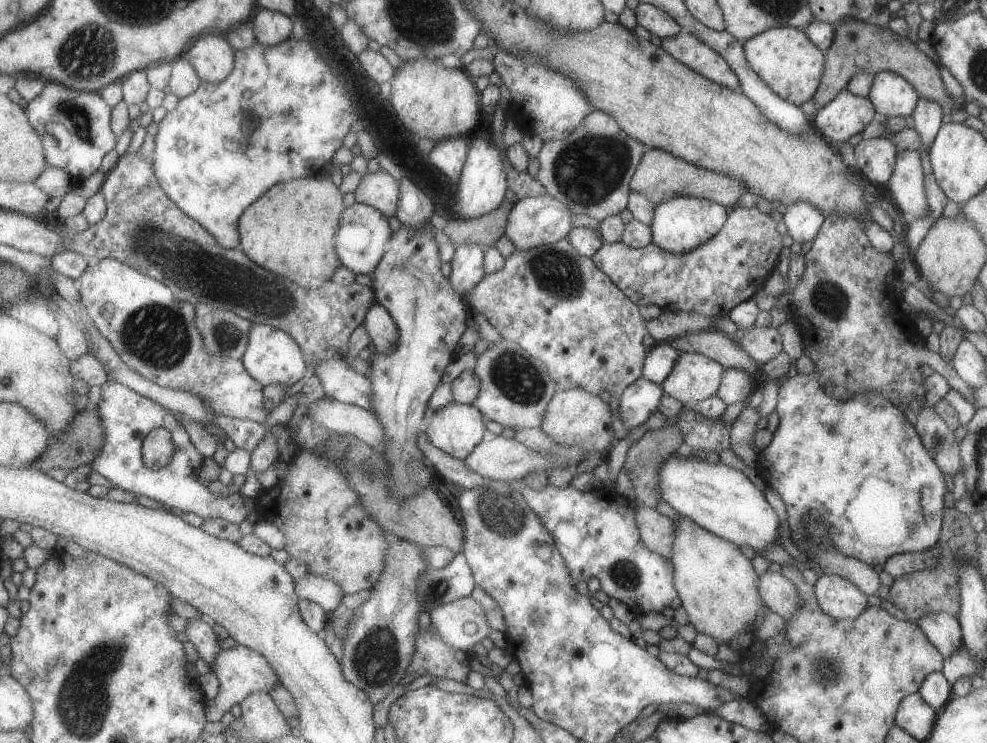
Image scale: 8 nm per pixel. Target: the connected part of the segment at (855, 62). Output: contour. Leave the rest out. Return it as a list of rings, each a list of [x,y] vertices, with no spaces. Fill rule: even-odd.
[[[845,17],[834,28],[834,35],[830,47],[824,53],[824,71],[815,94],[812,96],[818,110],[837,96],[840,90],[846,88],[846,84],[855,71],[870,72],[874,75],[877,71],[891,71],[902,76],[913,85],[918,95],[938,102],[943,112],[950,112],[957,104],[947,95],[937,66],[917,45],[895,34],[891,29],[870,25],[869,23]]]

